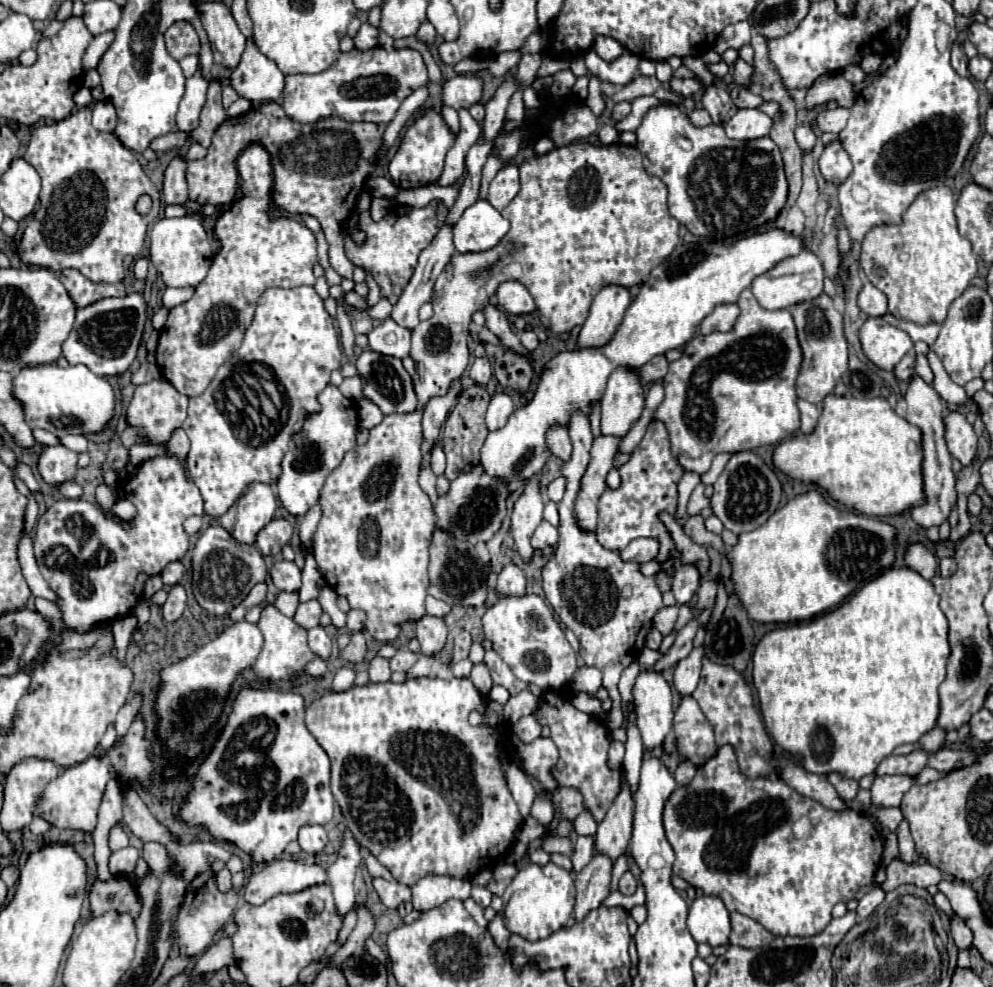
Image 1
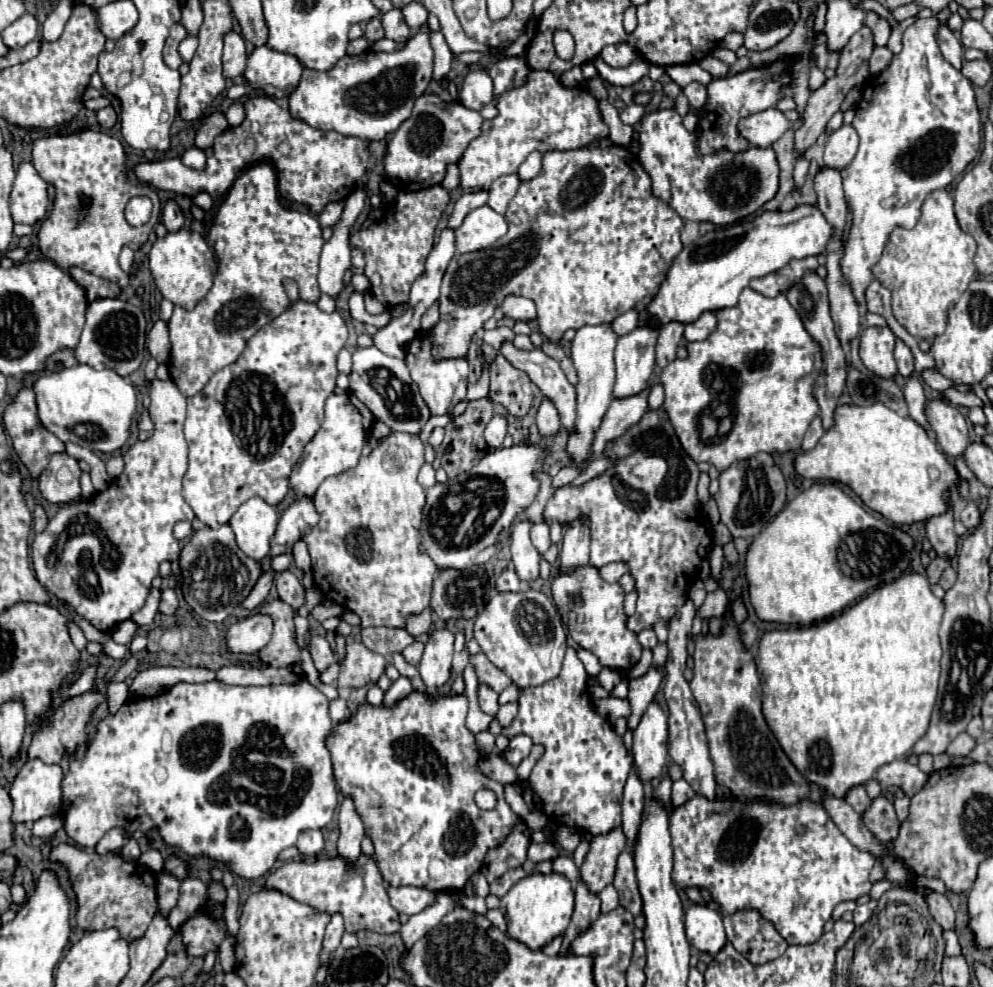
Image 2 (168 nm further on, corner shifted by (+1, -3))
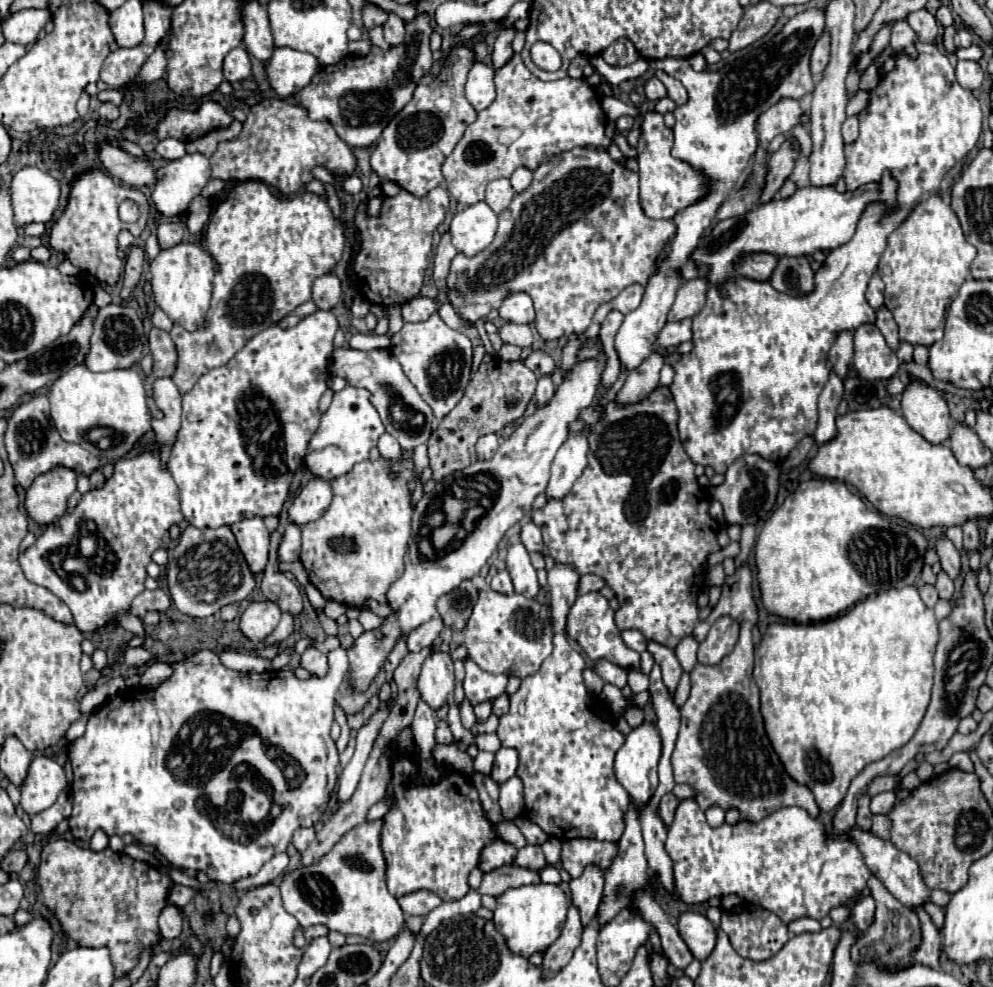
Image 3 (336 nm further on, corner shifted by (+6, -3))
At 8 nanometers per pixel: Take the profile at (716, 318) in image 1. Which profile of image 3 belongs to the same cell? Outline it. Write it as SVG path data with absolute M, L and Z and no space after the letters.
M691 319L673 321L673 323L665 323L665 327L659 331L655 339L655 347L667 349L667 347L675 347L689 339L691 339Z

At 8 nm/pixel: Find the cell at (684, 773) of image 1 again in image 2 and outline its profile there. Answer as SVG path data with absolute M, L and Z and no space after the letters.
M678 779L672 783L672 805L682 805L686 803L686 799L692 799L696 793L694 789L684 781L684 779Z

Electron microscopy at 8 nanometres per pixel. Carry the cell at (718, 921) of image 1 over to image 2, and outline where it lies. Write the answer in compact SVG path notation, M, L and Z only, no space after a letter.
M692 905L684 917L686 937L692 947L716 955L726 945L722 915L706 905Z

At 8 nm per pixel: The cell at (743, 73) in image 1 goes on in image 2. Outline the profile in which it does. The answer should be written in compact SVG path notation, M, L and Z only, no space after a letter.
M712 55L704 57L704 59L700 61L700 67L706 69L714 79L718 79L718 77L726 77L728 71L730 71L730 65L722 63L720 59L716 59L716 57L712 57Z

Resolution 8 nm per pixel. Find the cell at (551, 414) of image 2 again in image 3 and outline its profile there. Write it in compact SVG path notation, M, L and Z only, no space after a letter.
M543 375L537 383L537 393L535 393L535 399L537 399L537 405L545 405L555 393L555 385L553 385L553 379L551 375Z

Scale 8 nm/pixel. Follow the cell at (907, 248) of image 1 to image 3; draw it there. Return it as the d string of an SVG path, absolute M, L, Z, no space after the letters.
M939 195L921 201L889 235L877 273L885 283L885 307L889 307L897 321L901 341L931 347L943 337L945 309L969 277L975 255L977 249L965 241L957 215Z

